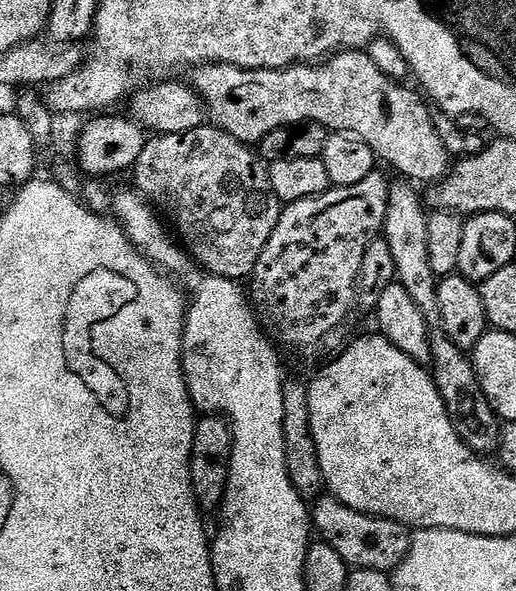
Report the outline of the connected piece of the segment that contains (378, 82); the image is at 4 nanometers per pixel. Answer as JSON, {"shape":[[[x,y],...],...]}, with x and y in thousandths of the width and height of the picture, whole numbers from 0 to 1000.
{"shape":[[[663,85],[605,112],[572,108],[541,118],[479,118],[446,108],[391,108],[376,113],[372,122],[370,147],[388,159],[397,176],[403,208],[448,227],[448,234],[465,237],[477,247],[504,245],[535,217],[601,203],[645,223],[684,225],[719,247],[733,272],[748,271],[766,289],[785,296],[779,299],[810,313],[837,315],[870,293],[874,266],[839,210],[841,191],[833,178],[806,154],[800,157],[793,149],[767,149],[760,132],[707,85]]]}

